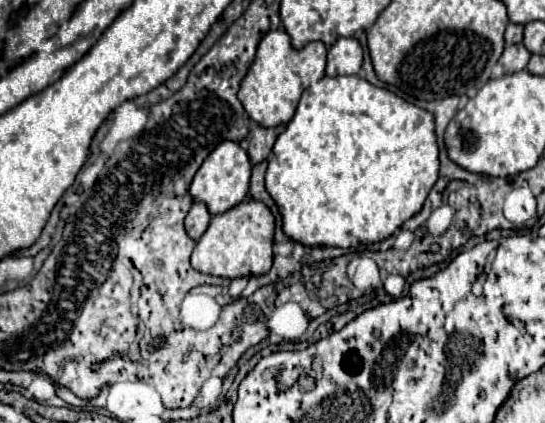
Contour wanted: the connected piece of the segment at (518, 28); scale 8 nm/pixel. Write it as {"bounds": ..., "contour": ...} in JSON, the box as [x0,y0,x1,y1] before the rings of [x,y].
{"bounds":[505,24,523,44],"contour":[[[509,24],[505,32],[505,42],[507,44],[519,44],[523,40],[523,24]]]}

